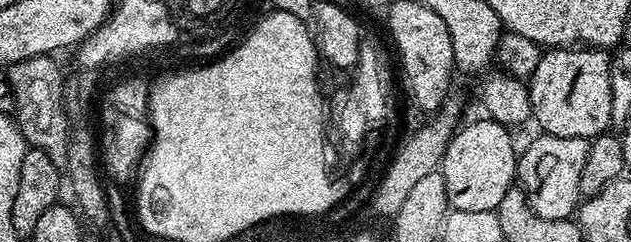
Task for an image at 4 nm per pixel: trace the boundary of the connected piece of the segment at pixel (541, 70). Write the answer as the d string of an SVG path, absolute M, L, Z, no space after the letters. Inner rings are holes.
M552 48L541 53L538 68L534 68L528 82L532 101L532 118L545 134L574 136L575 138L597 138L613 125L611 118L611 57L604 48Z

